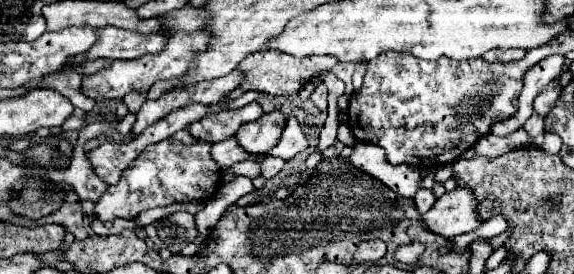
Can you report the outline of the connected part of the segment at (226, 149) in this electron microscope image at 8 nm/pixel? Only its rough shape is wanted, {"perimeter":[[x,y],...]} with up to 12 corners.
{"perimeter":[[237,139],[211,147],[213,161],[227,169],[247,157]]}

